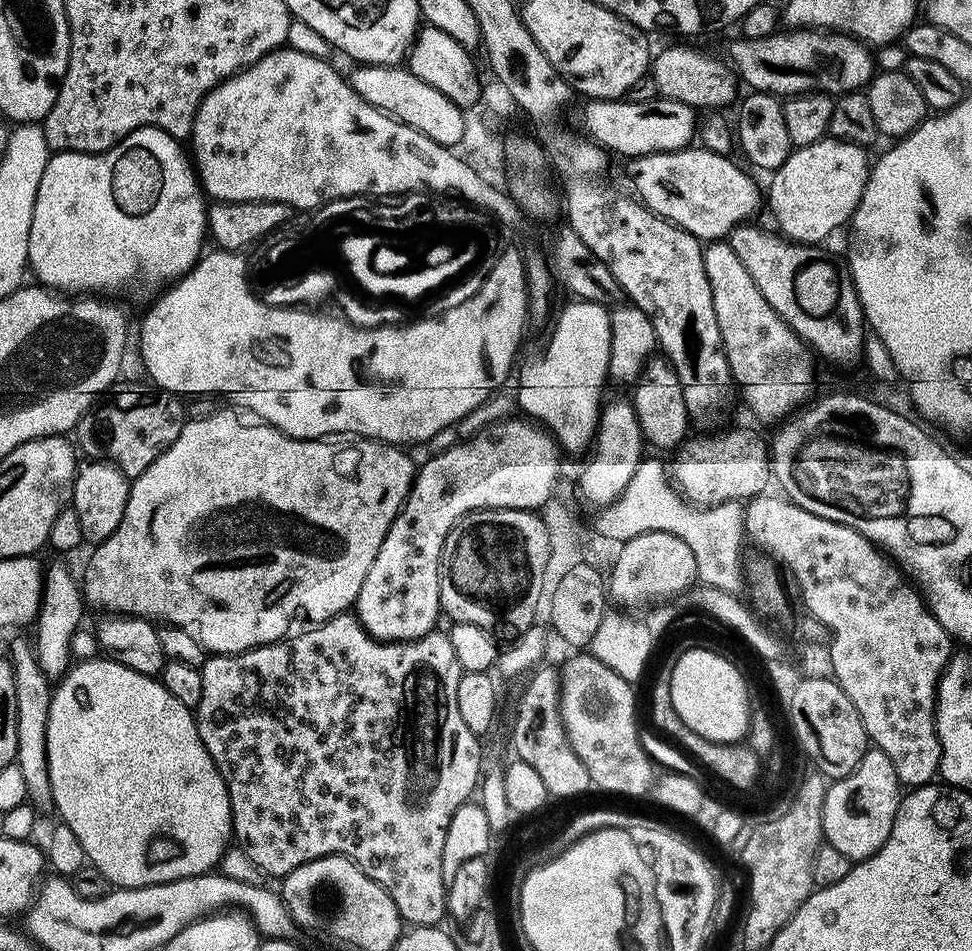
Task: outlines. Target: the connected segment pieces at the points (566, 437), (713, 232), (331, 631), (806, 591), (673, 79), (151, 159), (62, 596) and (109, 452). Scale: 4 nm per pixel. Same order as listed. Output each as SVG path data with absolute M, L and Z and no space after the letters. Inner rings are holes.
M572 298L569 301L560 313L559 311L555 313L556 321L554 316L548 345L541 350L540 356L519 365L520 389L514 392L519 411L529 412L524 414L549 429L565 453L580 452L584 447L587 449L596 439L596 428L600 424L602 407L600 395L604 392L604 383L609 383L610 380L608 363L611 356L611 311L598 302L579 298Z
M701 146L680 148L677 152L655 152L649 156L638 156L627 161L628 176L632 179L632 188L644 207L676 224L701 242L720 242L732 229L751 221L752 215L762 208L762 189L752 180L747 171L740 169L734 159L722 153L712 153Z
M341 614L317 623L315 626L305 628L308 628L305 632L298 633L299 631L297 631L285 639L276 641L275 644L262 644L259 648L252 648L248 652L238 652L231 656L209 655L200 668L200 673L202 674L202 698L194 709L196 726L203 746L206 746L210 758L213 759L214 766L217 767L225 780L226 790L229 791L230 810L232 811L232 836L235 843L246 854L246 858L250 858L250 862L254 862L254 866L260 868L265 877L277 876L277 878L283 878L290 875L298 866L302 866L311 860L317 860L323 856L344 856L348 860L353 860L362 870L362 874L366 874L371 880L378 882L378 886L382 886L382 890L386 890L386 894L390 894L401 921L407 922L412 926L418 924L422 926L439 925L443 921L440 919L445 918L448 911L448 904L445 900L445 884L442 882L442 846L446 846L446 830L450 826L452 815L459 810L462 804L467 804L473 799L474 793L481 782L482 755L480 756L480 744L482 744L482 740L481 737L472 733L470 726L466 726L461 712L458 711L457 692L462 671L458 662L458 654L454 654L454 646L450 646L450 638L443 631L433 630L417 640L404 640L401 644L394 644L375 640L360 624L355 615L352 614ZM404 820L408 820L408 844L404 844Z
M768 495L754 496L747 501L744 510L744 531L747 539L749 541L752 539L762 551L769 552L792 575L792 580L796 583L797 590L800 591L800 600L804 603L803 611L818 618L818 621L832 631L832 644L826 648L828 660L832 663L831 675L836 683L842 686L842 690L848 695L850 702L854 702L854 710L858 710L858 718L862 718L862 726L866 726L869 741L875 747L880 748L882 754L886 754L886 758L890 758L890 762L894 762L894 774L898 774L901 785L905 789L911 790L933 783L940 771L940 743L936 737L936 688L940 685L940 675L944 673L944 667L948 665L954 655L952 637L940 625L938 618L934 618L934 614L924 602L923 595L915 587L908 588L909 581L906 579L905 573L895 563L890 562L889 557L881 549L871 544L862 534L858 534L858 530L845 524L830 522L826 518L818 518L818 514L810 514L810 510L802 510L802 506L798 506L793 500L787 499L783 495Z
M691 43L672 44L660 53L655 53L650 64L650 72L658 84L659 95L665 100L682 102L697 110L724 110L732 99L735 101L738 77L732 71L727 59L711 56L700 48L691 48Z
M139 128L105 152L57 152L49 155L46 170L42 170L42 182L38 182L38 198L34 198L34 218L30 225L28 243L28 266L31 275L36 275L40 279L37 281L43 287L60 294L108 294L104 292L120 292L136 283L140 283L144 288L160 290L186 275L205 251L208 209L205 193L201 189L195 167L190 163L189 153L180 148L183 148L181 141L175 140L161 128Z
M64 564L47 565L44 573L44 594L40 598L40 610L34 621L36 636L34 647L38 666L49 678L59 678L68 671L74 657L70 646L70 638L82 627L80 620L84 616L86 601L79 579L72 577L72 572Z
M143 383L128 384L125 388L116 386L105 392L74 429L75 443L83 455L85 452L85 457L115 464L129 481L137 480L150 462L171 446L174 438L182 434L182 426L186 423L185 401L177 393Z

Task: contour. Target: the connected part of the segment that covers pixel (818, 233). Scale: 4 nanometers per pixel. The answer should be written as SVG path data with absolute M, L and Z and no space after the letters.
M825 138L814 142L810 146L802 146L795 149L782 162L782 166L773 174L773 181L766 190L766 208L772 211L776 224L781 228L787 239L797 244L819 245L835 228L840 228L851 221L852 215L856 213L858 202L864 193L864 187L868 181L870 171L870 156L863 147L851 144L845 140L833 140Z

